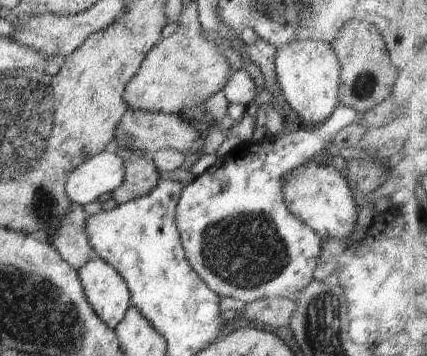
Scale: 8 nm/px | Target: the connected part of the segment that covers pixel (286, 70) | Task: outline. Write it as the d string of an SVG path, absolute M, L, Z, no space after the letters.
M297 40L276 48L274 58L278 87L292 111L297 112L308 127L315 127L325 121L339 105L341 66L335 50L324 41Z

